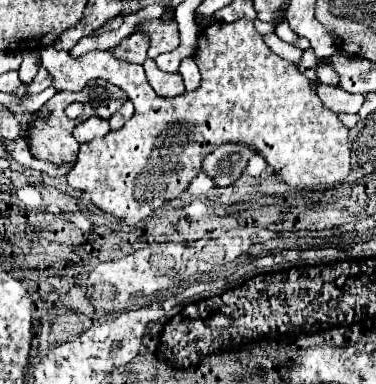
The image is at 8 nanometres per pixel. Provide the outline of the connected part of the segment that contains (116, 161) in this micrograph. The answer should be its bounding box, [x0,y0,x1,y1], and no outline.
[41,18,351,226]

